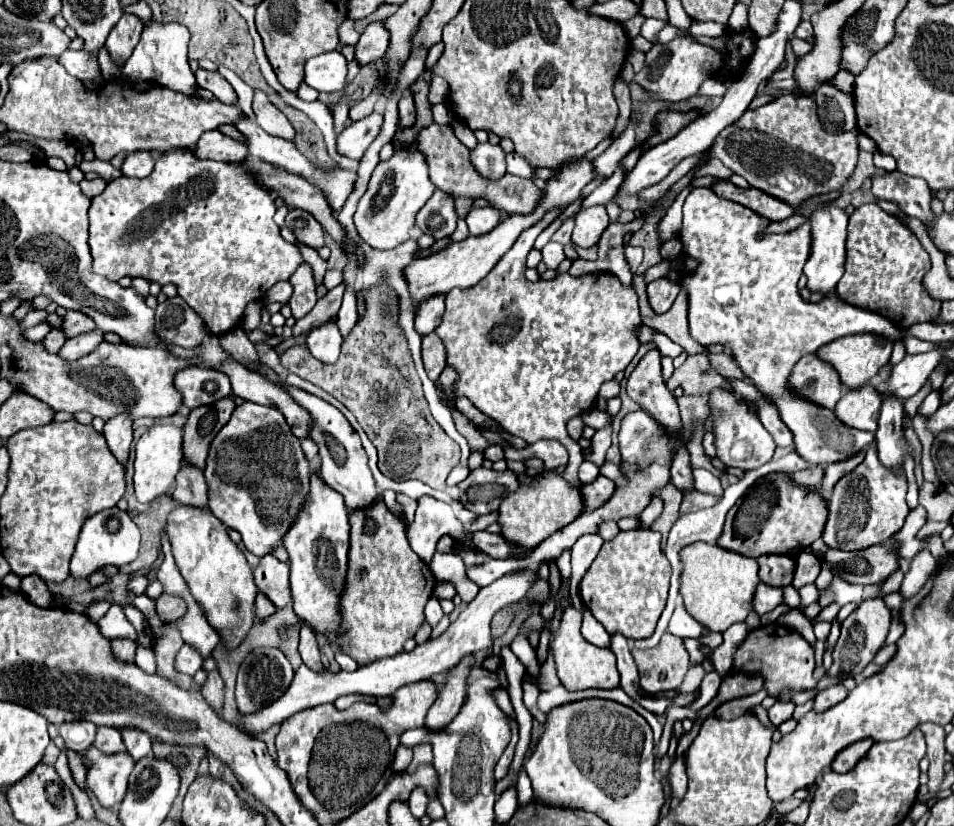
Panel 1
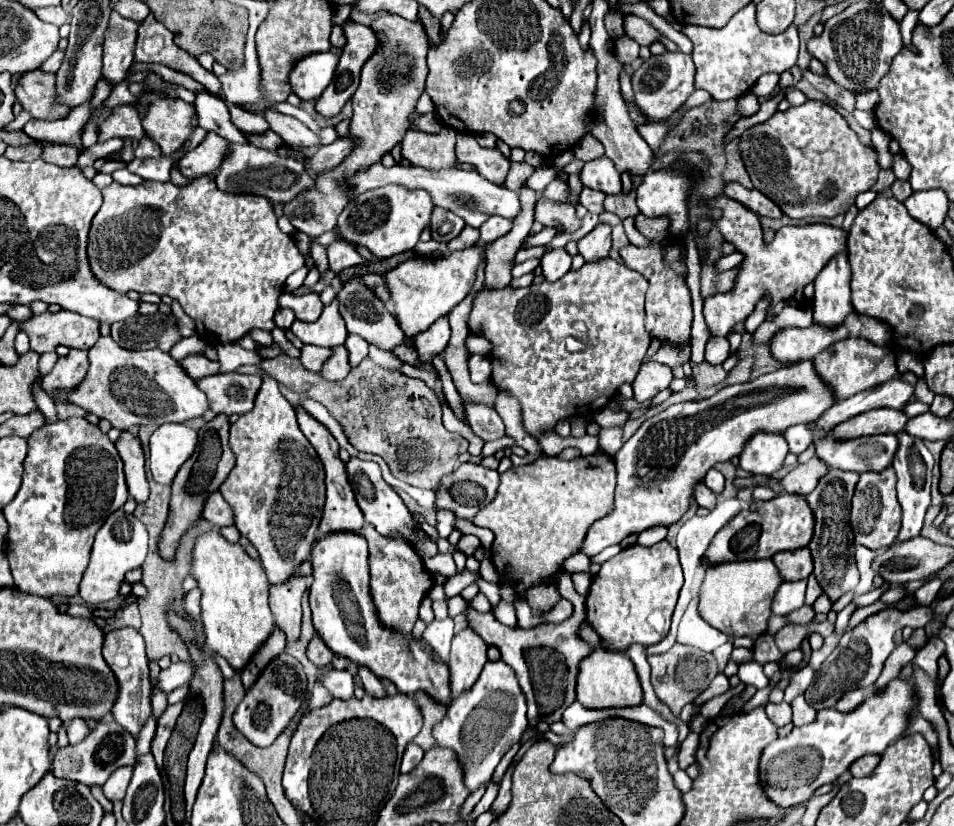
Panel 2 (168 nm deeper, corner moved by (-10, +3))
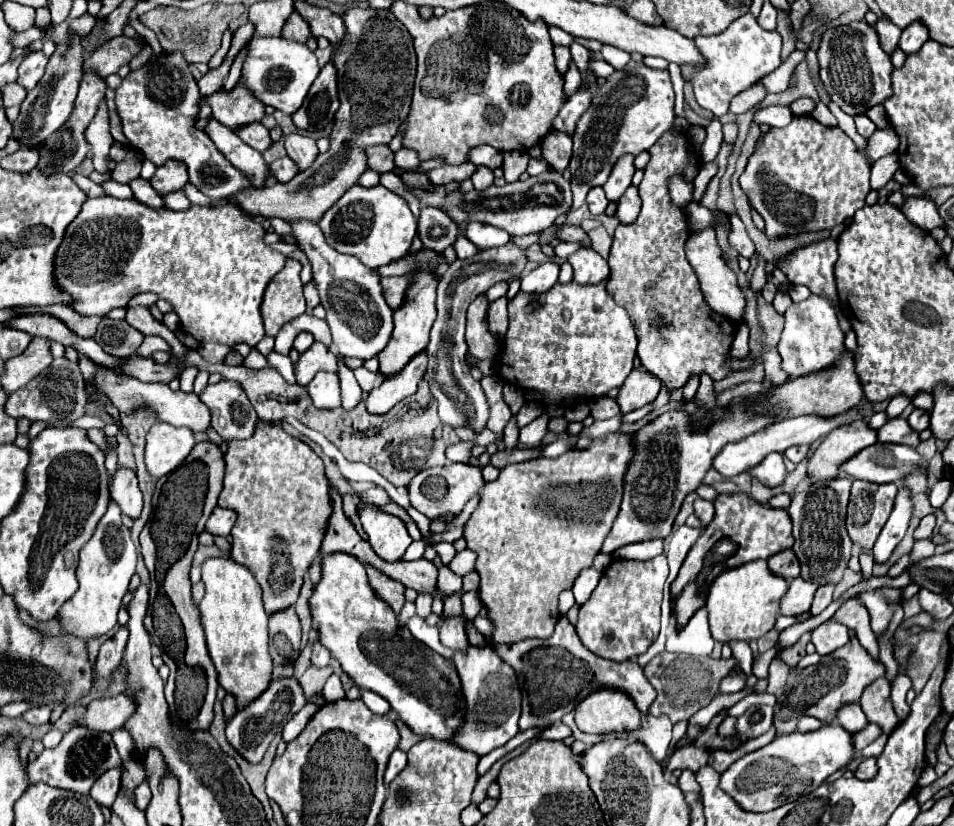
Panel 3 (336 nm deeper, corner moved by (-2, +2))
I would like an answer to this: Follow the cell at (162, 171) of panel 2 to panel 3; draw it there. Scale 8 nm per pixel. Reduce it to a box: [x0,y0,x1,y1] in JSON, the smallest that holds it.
[163,189,191,211]

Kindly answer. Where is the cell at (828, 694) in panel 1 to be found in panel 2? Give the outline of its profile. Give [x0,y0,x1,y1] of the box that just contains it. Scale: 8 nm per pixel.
[835,688,865,712]

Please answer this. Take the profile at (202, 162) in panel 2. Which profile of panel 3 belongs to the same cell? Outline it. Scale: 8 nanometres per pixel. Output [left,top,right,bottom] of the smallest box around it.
[149,161,187,197]

